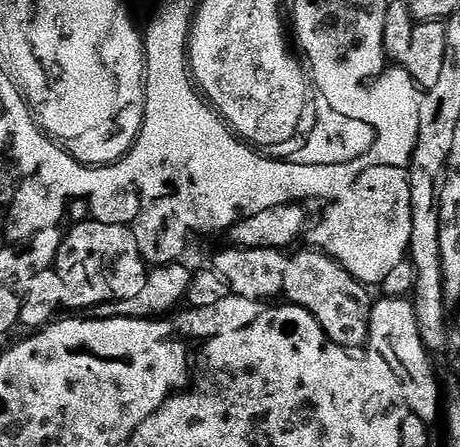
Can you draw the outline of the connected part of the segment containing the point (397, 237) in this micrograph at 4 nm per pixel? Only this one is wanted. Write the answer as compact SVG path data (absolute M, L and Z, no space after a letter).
M376 166L370 167L371 176L367 178L353 177L351 186L339 195L339 206L331 210L331 214L324 216L327 222L321 218L310 227L310 245L323 254L329 255L345 272L349 272L358 282L362 282L368 288L378 287L389 276L396 264L401 264L408 257L410 248L410 180L408 171L401 166Z

